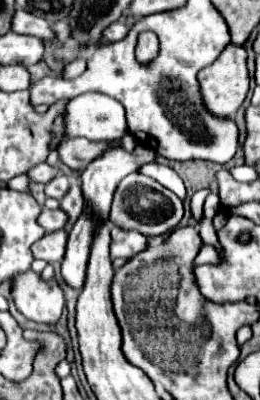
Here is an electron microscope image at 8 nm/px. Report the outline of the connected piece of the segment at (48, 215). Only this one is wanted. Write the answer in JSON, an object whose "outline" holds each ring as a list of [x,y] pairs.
{"outline":[[[44,208],[38,216],[38,224],[46,230],[46,232],[54,232],[54,230],[60,230],[64,228],[66,224],[66,214],[62,210],[48,210]]]}

